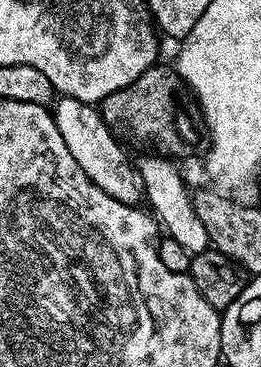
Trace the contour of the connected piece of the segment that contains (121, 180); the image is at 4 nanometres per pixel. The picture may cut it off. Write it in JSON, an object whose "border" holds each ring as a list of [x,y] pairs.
{"border":[[[60,97],[54,103],[53,117],[57,132],[61,132],[61,140],[65,140],[65,148],[69,148],[73,160],[81,164],[85,176],[89,176],[89,180],[93,180],[97,188],[130,206],[136,205],[144,197],[136,167],[127,159],[126,152],[119,147],[119,142],[115,139],[118,138],[116,133],[105,124],[102,113],[92,103]]]}

